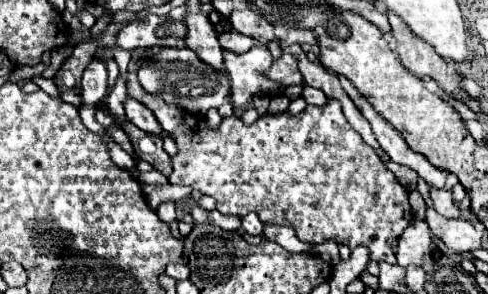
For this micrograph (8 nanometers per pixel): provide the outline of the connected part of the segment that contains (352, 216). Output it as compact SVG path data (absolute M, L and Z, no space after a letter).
M137 48L131 52L127 70L127 96L145 104L177 144L179 154L173 158L173 174L169 176L171 184L191 186L201 194L213 196L221 214L243 218L249 212L255 212L263 224L293 226L297 238L303 242L321 244L325 240L333 240L337 244L349 246L351 250L365 246L371 260L397 264L397 240L415 218L409 206L409 194L393 176L393 172L387 170L387 166L379 160L373 148L363 142L359 132L349 126L337 100L329 100L325 106L307 106L295 116L289 112L265 114L249 126L243 124L241 118L229 116L223 118L217 128L209 128L203 116L189 114L183 108L161 100L159 94L149 94L143 90L137 80L137 70L141 68L139 62L143 58L151 58L151 54L151 48Z

